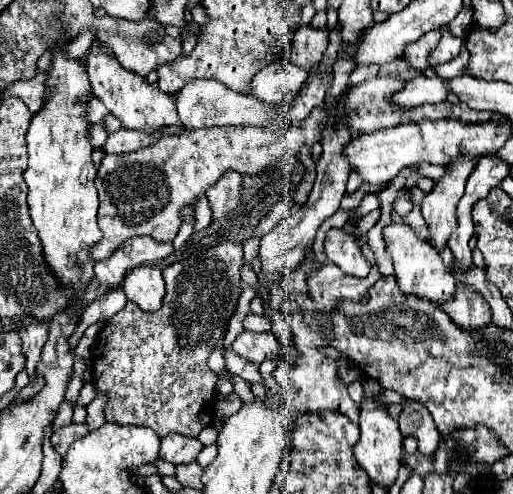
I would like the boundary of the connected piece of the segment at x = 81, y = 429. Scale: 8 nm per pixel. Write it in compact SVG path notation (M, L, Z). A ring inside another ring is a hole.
M69 424L69 426L59 428L59 430L51 436L51 444L53 444L53 448L57 450L57 454L65 456L67 450L69 450L69 446L71 446L75 440L79 440L79 438L83 438L83 436L87 436L87 434L89 434L89 430L87 430L85 424Z

